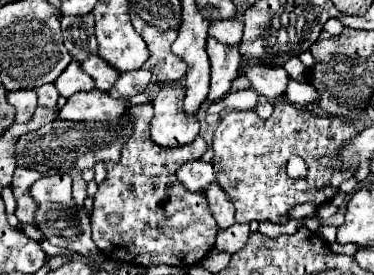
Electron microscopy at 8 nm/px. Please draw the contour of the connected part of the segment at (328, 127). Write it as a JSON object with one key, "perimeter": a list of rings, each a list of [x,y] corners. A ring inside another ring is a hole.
{"perimeter":[[[287,103],[287,107],[275,105],[275,111],[267,121],[259,119],[253,109],[229,111],[219,121],[213,135],[213,163],[221,165],[217,181],[235,205],[237,223],[273,221],[285,225],[289,221],[289,211],[295,205],[313,203],[315,207],[319,207],[329,203],[335,193],[339,193],[339,185],[353,177],[355,171],[323,167],[317,157],[339,155],[343,145],[357,133],[357,127],[347,119],[333,115],[315,115],[313,111],[295,107],[291,103]],[[291,155],[301,155],[305,159],[305,181],[297,181],[287,175],[285,167]]]}

